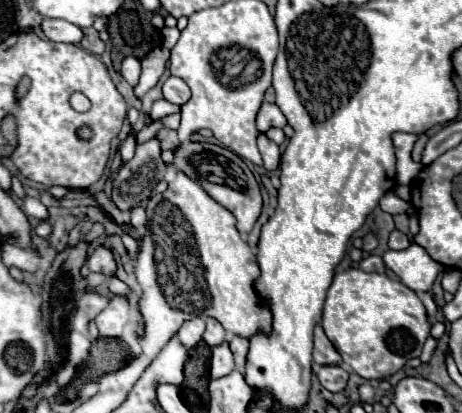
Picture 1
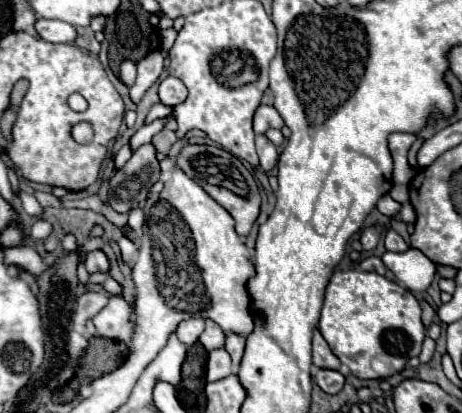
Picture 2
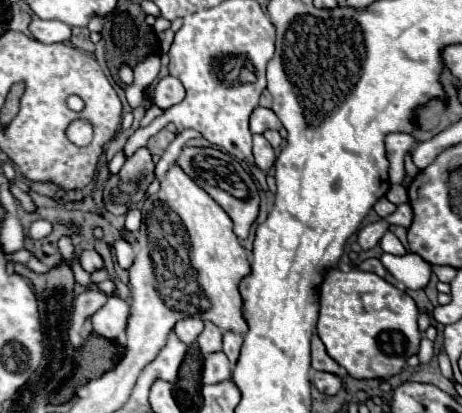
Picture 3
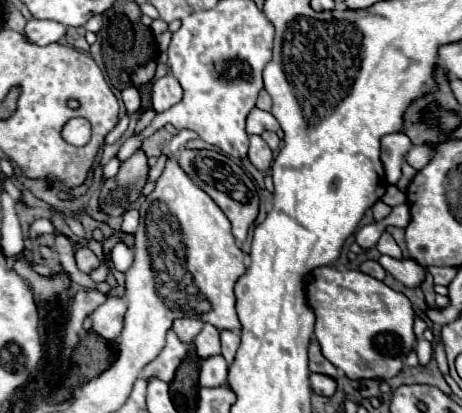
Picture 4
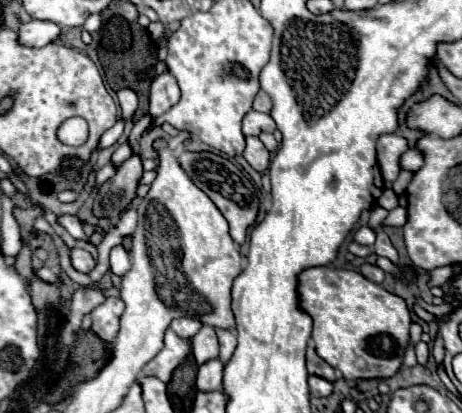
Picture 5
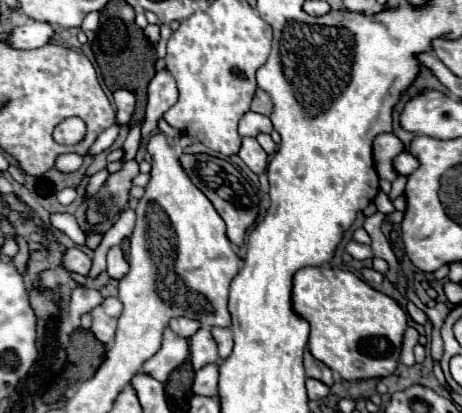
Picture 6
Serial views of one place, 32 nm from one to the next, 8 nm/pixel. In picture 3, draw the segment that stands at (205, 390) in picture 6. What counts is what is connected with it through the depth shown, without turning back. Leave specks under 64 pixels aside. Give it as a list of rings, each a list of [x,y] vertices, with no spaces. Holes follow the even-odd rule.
[[[224,352],[208,354],[202,362],[202,384],[220,384],[228,380],[232,374],[232,366]]]

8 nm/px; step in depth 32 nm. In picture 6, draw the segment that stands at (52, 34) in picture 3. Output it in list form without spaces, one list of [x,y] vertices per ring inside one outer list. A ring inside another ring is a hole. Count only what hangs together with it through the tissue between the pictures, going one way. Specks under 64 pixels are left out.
[[[28,20],[26,24],[10,30],[6,40],[8,40],[8,44],[12,44],[12,48],[32,50],[32,48],[44,46],[52,38],[52,34],[54,34],[54,30],[46,22]]]

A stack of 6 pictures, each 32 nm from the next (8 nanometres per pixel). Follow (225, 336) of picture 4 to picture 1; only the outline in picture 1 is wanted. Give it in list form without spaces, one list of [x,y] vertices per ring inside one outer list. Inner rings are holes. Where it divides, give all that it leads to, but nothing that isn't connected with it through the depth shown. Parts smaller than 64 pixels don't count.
[[[232,336],[228,340],[230,348],[232,348],[232,356],[234,356],[234,368],[242,370],[244,362],[246,362],[246,354],[248,354],[248,340],[240,338],[240,336]]]

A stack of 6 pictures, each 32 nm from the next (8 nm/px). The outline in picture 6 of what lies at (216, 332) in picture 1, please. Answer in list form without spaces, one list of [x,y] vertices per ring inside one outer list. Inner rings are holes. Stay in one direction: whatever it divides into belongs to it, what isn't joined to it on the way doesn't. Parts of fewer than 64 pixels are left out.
[[[200,328],[192,338],[190,338],[190,360],[192,360],[192,368],[200,370],[206,364],[218,362],[218,348],[216,342],[212,340],[212,334],[208,328]]]

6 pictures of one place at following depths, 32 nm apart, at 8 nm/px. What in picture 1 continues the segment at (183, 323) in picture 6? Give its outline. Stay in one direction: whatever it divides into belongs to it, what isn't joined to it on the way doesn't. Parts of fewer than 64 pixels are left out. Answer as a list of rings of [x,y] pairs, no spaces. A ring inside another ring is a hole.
[[[196,318],[196,320],[188,320],[180,326],[178,330],[178,338],[180,342],[186,346],[186,348],[194,348],[200,340],[202,340],[202,334],[204,334],[204,318]]]

